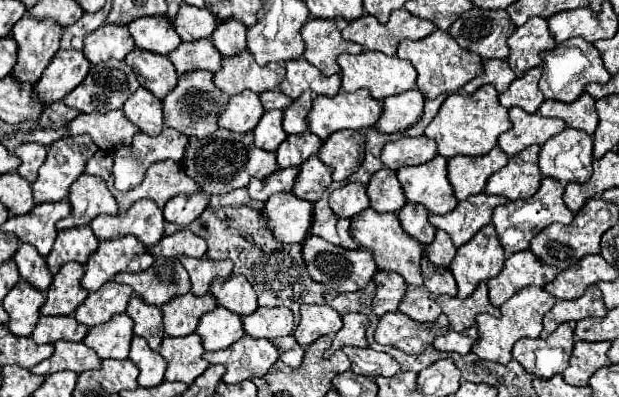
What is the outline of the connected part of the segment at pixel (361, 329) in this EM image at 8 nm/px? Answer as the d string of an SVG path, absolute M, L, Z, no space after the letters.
M350 312L350 314L342 316L342 320L344 320L344 326L334 336L330 350L336 352L342 346L360 346L360 348L366 348L368 346L368 342L366 342L366 328L370 324L368 316L366 314Z

